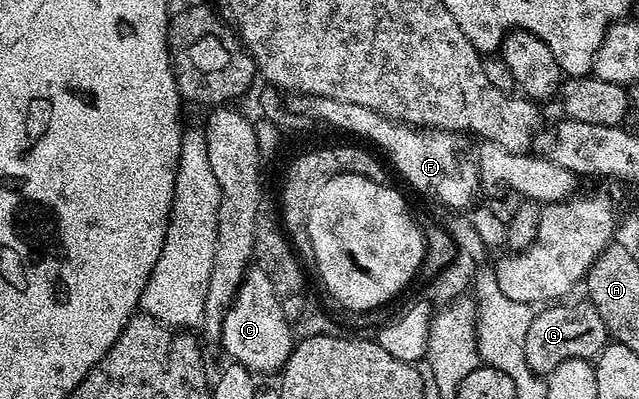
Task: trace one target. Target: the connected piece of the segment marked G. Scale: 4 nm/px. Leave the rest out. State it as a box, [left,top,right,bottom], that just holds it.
[526,301,610,377]

